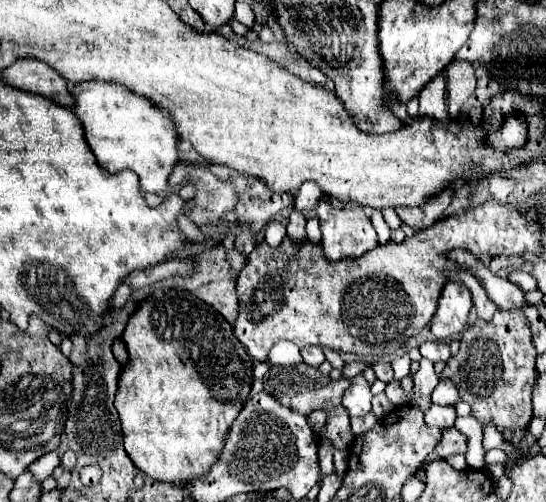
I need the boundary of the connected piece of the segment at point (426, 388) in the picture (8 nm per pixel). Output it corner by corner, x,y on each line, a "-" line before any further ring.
426,358
420,360
420,370
414,374
414,388
412,388
412,404
416,408
420,408
422,412
426,412
432,404
432,390
436,388
436,384
440,382
440,378
434,372
434,364

